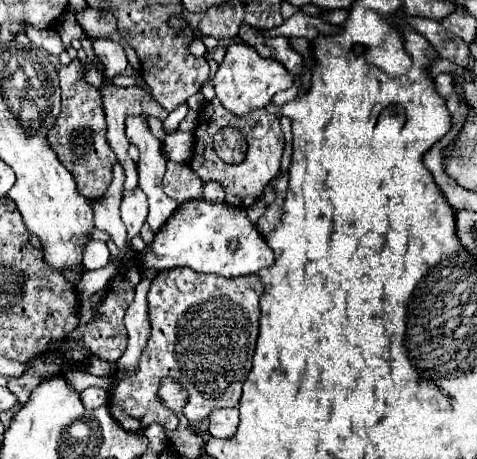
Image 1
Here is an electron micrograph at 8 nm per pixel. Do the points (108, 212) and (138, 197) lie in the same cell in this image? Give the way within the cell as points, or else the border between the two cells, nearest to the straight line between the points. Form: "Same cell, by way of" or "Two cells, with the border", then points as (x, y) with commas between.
Two cells, with the border (123, 191), (123, 198), (119, 207), (119, 211), (122, 222), (125, 224), (127, 232), (125, 247), (130, 248)

